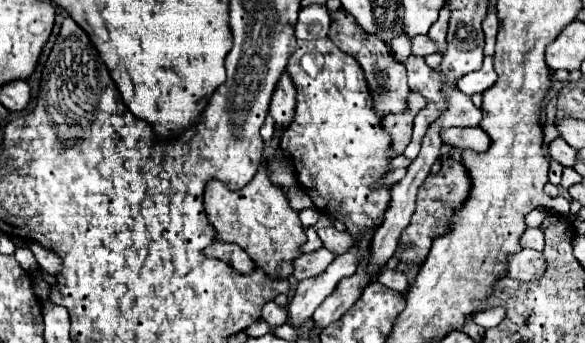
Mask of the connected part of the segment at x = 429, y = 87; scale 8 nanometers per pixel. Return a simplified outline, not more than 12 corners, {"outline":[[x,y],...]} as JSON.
{"outline":[[412,54],[404,64],[410,90],[428,106],[414,120],[404,152],[414,160],[430,122],[446,110],[442,78],[423,57]]}

